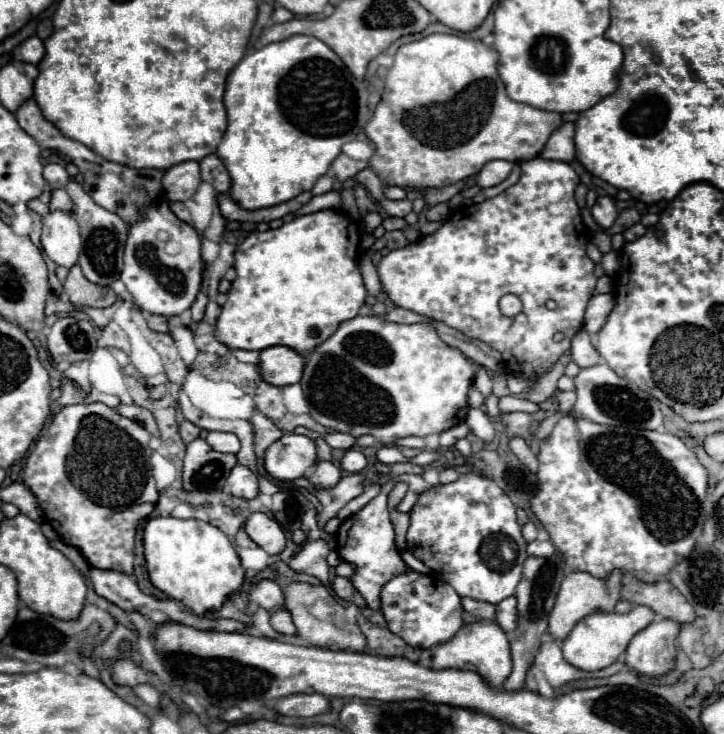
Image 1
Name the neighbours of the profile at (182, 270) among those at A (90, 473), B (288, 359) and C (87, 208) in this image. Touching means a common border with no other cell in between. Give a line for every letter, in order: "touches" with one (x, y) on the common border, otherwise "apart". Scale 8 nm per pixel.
A: apart
B: apart
C: touches (123, 252)

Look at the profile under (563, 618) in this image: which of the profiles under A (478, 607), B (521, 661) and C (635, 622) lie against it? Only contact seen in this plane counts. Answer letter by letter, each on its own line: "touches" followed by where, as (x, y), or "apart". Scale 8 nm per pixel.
A: apart
B: touches (554, 601)
C: touches (586, 616)

